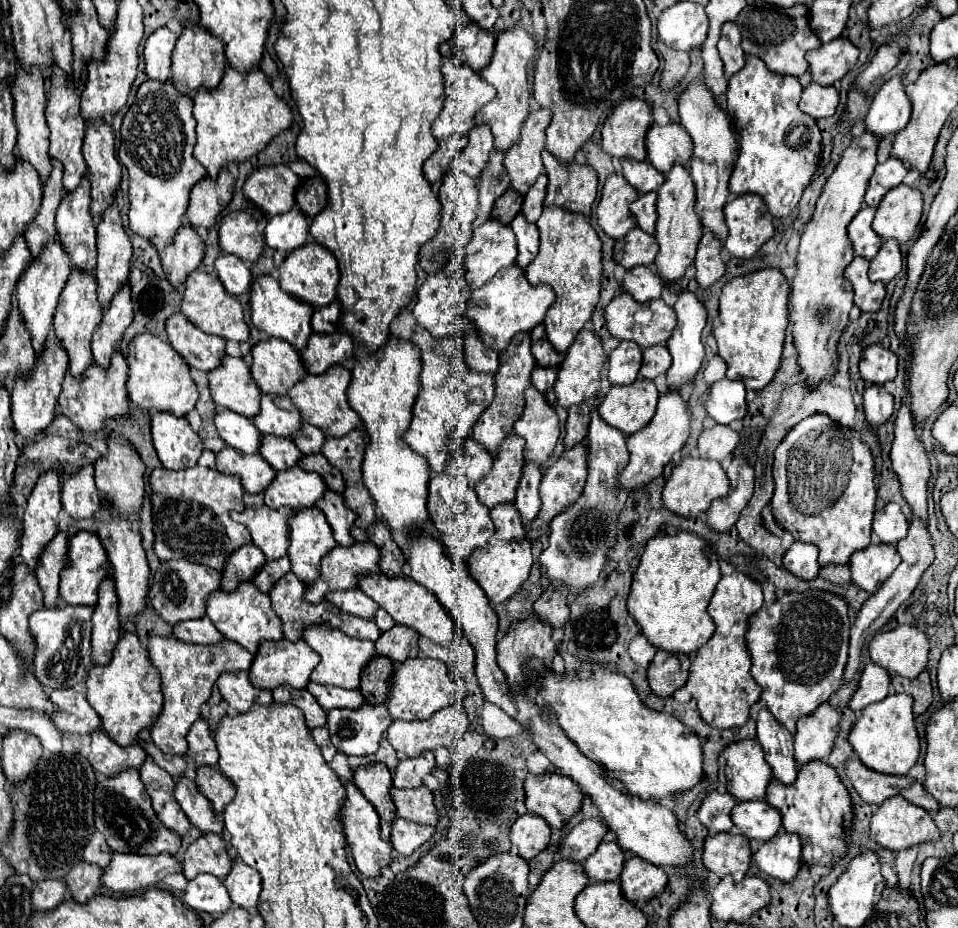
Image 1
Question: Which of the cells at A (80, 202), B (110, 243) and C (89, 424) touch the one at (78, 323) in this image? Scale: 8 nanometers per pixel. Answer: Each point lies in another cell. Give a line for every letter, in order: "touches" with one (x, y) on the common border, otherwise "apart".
A: touches (83, 270)
B: touches (97, 291)
C: touches (81, 375)

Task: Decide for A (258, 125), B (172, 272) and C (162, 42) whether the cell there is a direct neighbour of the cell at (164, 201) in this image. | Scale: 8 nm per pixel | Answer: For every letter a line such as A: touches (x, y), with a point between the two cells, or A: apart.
A: touches (195, 138)
B: touches (175, 234)
C: touches (159, 80)

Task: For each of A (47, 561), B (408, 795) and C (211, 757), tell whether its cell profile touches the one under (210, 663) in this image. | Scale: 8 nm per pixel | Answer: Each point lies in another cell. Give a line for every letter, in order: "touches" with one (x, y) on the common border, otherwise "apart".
A: apart
B: apart
C: touches (188, 732)

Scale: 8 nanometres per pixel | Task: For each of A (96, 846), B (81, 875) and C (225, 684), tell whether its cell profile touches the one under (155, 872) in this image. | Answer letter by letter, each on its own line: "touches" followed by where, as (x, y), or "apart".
A: touches (109, 861)
B: touches (101, 877)
C: apart

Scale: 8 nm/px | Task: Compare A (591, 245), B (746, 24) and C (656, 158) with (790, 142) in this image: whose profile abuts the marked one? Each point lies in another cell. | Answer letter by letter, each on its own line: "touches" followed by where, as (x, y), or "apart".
A: apart
B: touches (768, 68)
C: apart

